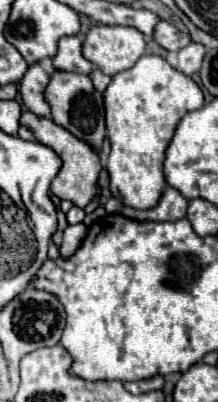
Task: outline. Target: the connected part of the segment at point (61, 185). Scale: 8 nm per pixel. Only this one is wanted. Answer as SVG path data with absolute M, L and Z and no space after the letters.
M30 110L22 112L20 124L26 126L26 128L30 128L34 132L34 136L36 136L38 142L42 142L44 146L50 146L62 158L62 168L56 174L56 178L52 180L50 192L56 198L70 200L72 204L84 208L90 202L90 198L100 192L100 188L96 186L96 178L98 178L98 172L100 172L100 158L98 158L98 154L92 154L92 150L88 150L88 146L84 146L84 142L80 142L78 138L74 138L72 134L68 134L68 130L64 130L62 126L56 126L50 118L36 116Z

